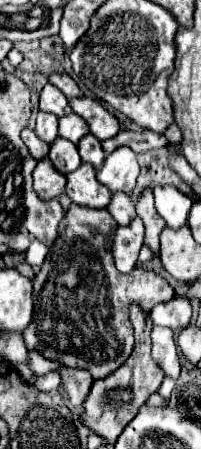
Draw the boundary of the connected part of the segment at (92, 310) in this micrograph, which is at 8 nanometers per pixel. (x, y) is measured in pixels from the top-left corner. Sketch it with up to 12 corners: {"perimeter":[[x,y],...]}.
{"perimeter":[[70,206],[34,278],[28,350],[106,378],[130,302],[174,298],[116,270],[114,218]]}

